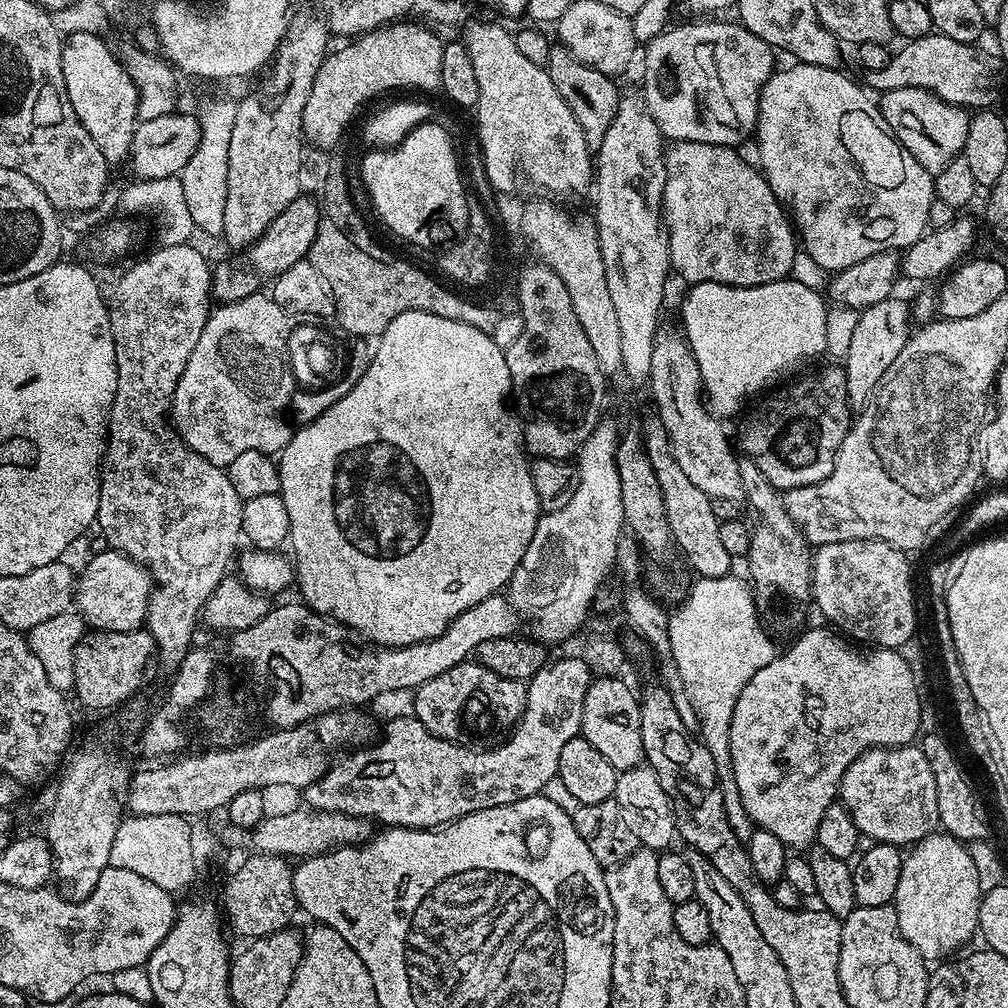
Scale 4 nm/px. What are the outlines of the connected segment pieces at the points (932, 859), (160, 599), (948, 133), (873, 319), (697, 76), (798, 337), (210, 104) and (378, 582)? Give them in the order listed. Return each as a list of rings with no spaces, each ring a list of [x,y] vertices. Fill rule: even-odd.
[[[935,832],[919,840],[904,856],[903,868],[899,874],[898,886],[895,887],[893,908],[898,914],[899,932],[926,962],[936,962],[950,955],[972,936],[976,936],[980,919],[978,910],[982,893],[979,888],[976,865],[969,849],[959,840],[945,832]]]
[[[189,242],[186,244],[167,244],[165,246],[158,246],[157,249],[150,253],[145,260],[137,262],[133,268],[128,268],[125,272],[119,273],[118,279],[110,293],[110,299],[108,300],[108,313],[110,314],[110,330],[114,334],[114,346],[116,347],[116,369],[118,370],[118,386],[116,387],[116,393],[114,394],[114,402],[112,403],[112,411],[108,414],[108,434],[106,437],[106,447],[104,450],[104,458],[102,461],[102,467],[100,469],[100,493],[98,494],[98,514],[96,515],[96,524],[102,535],[108,539],[107,547],[109,549],[120,552],[124,556],[129,556],[134,562],[138,562],[142,567],[147,568],[149,574],[152,575],[152,583],[154,585],[152,589],[152,597],[148,603],[148,618],[146,621],[146,630],[152,636],[153,642],[156,644],[156,656],[158,660],[161,660],[169,670],[175,670],[179,668],[180,663],[186,658],[186,654],[193,647],[194,641],[192,641],[192,635],[196,632],[196,624],[198,628],[198,621],[201,619],[204,611],[204,604],[210,598],[210,594],[214,594],[214,590],[218,586],[218,582],[222,582],[222,578],[229,575],[231,566],[234,564],[234,557],[237,555],[238,549],[242,544],[242,506],[244,501],[240,499],[238,490],[234,490],[234,486],[230,486],[230,478],[227,471],[221,465],[210,462],[206,458],[202,458],[202,454],[198,454],[194,450],[190,450],[190,446],[186,446],[184,439],[178,435],[175,428],[170,423],[170,409],[172,407],[172,395],[174,390],[178,386],[178,378],[182,378],[182,370],[186,370],[186,362],[190,362],[190,354],[194,354],[194,346],[198,346],[198,338],[202,338],[202,330],[206,326],[208,321],[208,313],[212,311],[214,307],[214,301],[212,299],[212,270],[213,265],[208,264],[208,260],[195,248],[195,243]]]
[[[903,88],[883,93],[878,107],[888,131],[906,150],[910,150],[910,154],[914,154],[914,158],[918,158],[927,172],[939,172],[955,156],[963,153],[970,116],[959,104],[946,102],[921,88]]]
[[[889,298],[874,306],[863,309],[848,336],[848,353],[844,356],[842,367],[846,374],[846,390],[848,403],[852,406],[863,406],[870,398],[878,378],[886,374],[886,369],[894,363],[894,358],[902,354],[902,346],[906,346],[910,335],[910,304],[906,299]]]
[[[712,18],[709,24],[680,24],[677,28],[669,27],[667,30],[660,32],[653,40],[647,41],[645,50],[642,52],[642,60],[644,56],[644,92],[642,91],[642,99],[644,101],[645,106],[650,110],[650,114],[654,118],[654,122],[658,126],[658,130],[660,133],[664,135],[665,141],[675,142],[677,140],[685,140],[686,142],[706,142],[707,144],[717,144],[718,146],[722,146],[723,148],[727,148],[729,146],[740,146],[740,143],[743,142],[744,139],[751,137],[753,133],[756,131],[756,119],[758,118],[758,102],[760,101],[760,90],[764,83],[771,78],[774,65],[772,65],[772,56],[774,56],[774,50],[768,45],[766,42],[762,42],[762,38],[758,38],[758,34],[750,34],[750,30],[746,30],[743,24],[739,22],[733,22],[733,24],[723,24],[720,21],[720,18]]]
[[[785,278],[762,286],[735,288],[718,282],[691,285],[684,296],[680,316],[684,319],[682,335],[698,362],[700,383],[709,412],[717,418],[732,416],[751,396],[763,388],[771,389],[775,380],[812,360],[828,344],[828,308],[825,297],[808,284]]]
[[[212,96],[206,99],[197,111],[200,123],[200,138],[198,148],[190,162],[181,172],[183,194],[186,206],[190,212],[193,225],[208,234],[222,234],[222,221],[226,206],[226,177],[229,173],[229,152],[231,131],[237,118],[237,101],[222,96]]]
[[[410,310],[406,314],[398,314],[398,318],[394,318],[394,322],[390,322],[390,326],[386,326],[386,330],[375,341],[372,361],[366,374],[362,374],[362,378],[358,378],[355,386],[345,396],[338,398],[338,402],[334,402],[334,406],[330,406],[330,410],[326,410],[326,414],[314,418],[314,422],[299,425],[293,431],[292,437],[288,439],[288,445],[278,453],[279,494],[286,502],[287,512],[290,513],[290,549],[292,548],[293,553],[291,552],[291,555],[294,557],[294,580],[297,585],[300,583],[299,599],[320,616],[328,616],[332,620],[338,621],[339,624],[343,624],[345,628],[355,633],[361,641],[367,642],[369,645],[381,648],[401,648],[442,634],[442,630],[446,630],[446,626],[450,626],[450,622],[454,622],[454,618],[458,618],[458,614],[470,610],[470,606],[478,606],[478,602],[482,602],[486,598],[497,595],[507,585],[522,558],[522,554],[526,554],[526,546],[530,546],[530,538],[534,538],[534,526],[540,521],[542,515],[540,503],[538,502],[538,494],[534,494],[534,482],[530,478],[530,470],[528,469],[530,460],[526,455],[520,422],[510,407],[512,379],[508,369],[508,358],[505,349],[499,348],[492,339],[493,337],[487,332],[478,330],[474,326],[466,326],[462,322],[454,322],[450,318],[438,318],[438,314],[426,314],[422,310]]]

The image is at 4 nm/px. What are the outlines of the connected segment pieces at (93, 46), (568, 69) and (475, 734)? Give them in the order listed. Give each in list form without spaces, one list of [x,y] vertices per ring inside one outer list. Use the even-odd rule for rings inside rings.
[[[71,33],[63,41],[62,78],[66,82],[70,106],[74,106],[74,114],[78,114],[78,122],[86,126],[86,134],[94,138],[108,165],[116,166],[128,160],[138,123],[140,95],[130,74],[120,63],[119,55],[104,39],[100,34]]]
[[[559,42],[553,43],[547,65],[550,82],[558,89],[558,94],[570,106],[570,114],[578,118],[578,126],[582,126],[582,134],[589,148],[600,147],[602,138],[606,138],[606,130],[610,130],[610,122],[614,122],[614,114],[620,105],[621,89],[616,89],[617,81],[613,77],[602,74],[602,70],[594,70],[594,66],[586,66],[570,49]]]
[[[465,662],[415,689],[410,712],[430,734],[454,744],[472,746],[477,742],[495,741],[515,728],[524,712],[527,693],[525,681],[502,678],[479,662]]]

